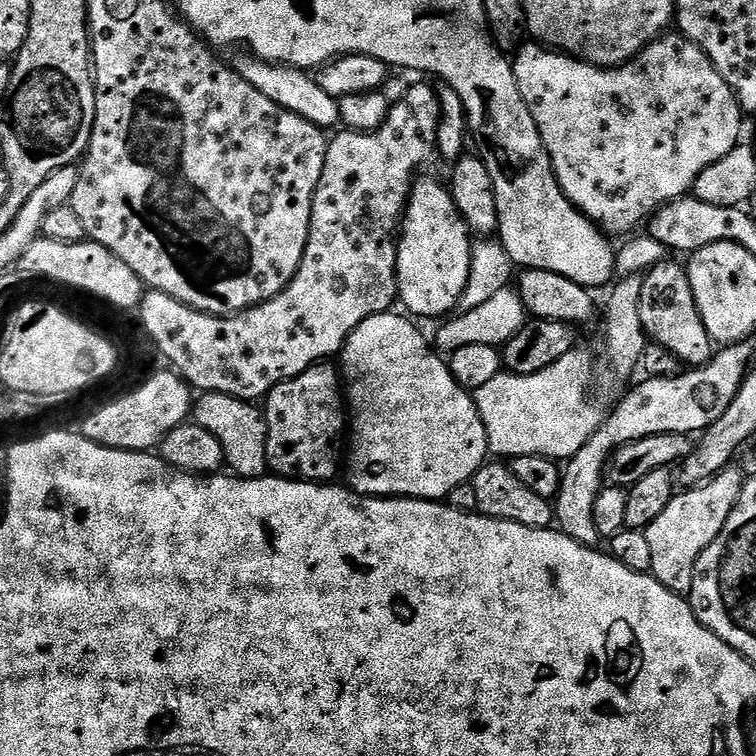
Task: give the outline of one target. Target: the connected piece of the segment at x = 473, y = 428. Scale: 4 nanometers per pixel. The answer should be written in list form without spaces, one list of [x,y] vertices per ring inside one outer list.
[[[389,310],[366,318],[366,322],[359,324],[346,338],[338,357],[338,368],[346,381],[346,396],[350,401],[346,484],[363,496],[399,496],[440,502],[454,486],[469,483],[489,459],[486,426],[476,409],[473,393],[454,378],[445,357],[433,347],[429,337],[427,340],[407,315],[395,316],[394,313]]]

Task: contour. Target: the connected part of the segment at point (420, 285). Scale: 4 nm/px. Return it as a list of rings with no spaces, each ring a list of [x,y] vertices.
[[[417,179],[408,195],[408,206],[402,217],[402,231],[398,236],[396,246],[396,291],[399,303],[409,308],[407,311],[416,316],[442,316],[447,317],[459,305],[462,294],[466,290],[466,282],[470,278],[472,265],[473,241],[464,217],[452,201],[452,193],[436,180]]]

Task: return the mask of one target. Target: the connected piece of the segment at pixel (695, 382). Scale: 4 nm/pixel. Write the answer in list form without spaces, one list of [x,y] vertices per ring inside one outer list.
[[[741,342],[721,347],[703,366],[689,367],[687,370],[681,371],[678,376],[644,378],[633,392],[626,393],[627,391],[625,391],[619,397],[621,400],[616,409],[613,412],[611,409],[598,426],[598,430],[594,430],[594,434],[590,434],[586,446],[582,446],[582,450],[578,450],[578,454],[574,454],[563,465],[560,489],[554,501],[554,520],[559,531],[574,538],[574,542],[579,544],[599,545],[602,537],[598,534],[598,526],[594,526],[594,502],[598,499],[600,491],[606,487],[606,469],[614,453],[622,446],[629,444],[631,440],[650,438],[654,434],[682,434],[683,436],[702,434],[707,428],[714,426],[714,422],[718,422],[718,418],[722,418],[722,414],[726,414],[726,410],[730,410],[730,402],[734,402],[738,390],[744,385],[744,378],[750,371],[748,363],[752,360],[750,345],[751,343]]]

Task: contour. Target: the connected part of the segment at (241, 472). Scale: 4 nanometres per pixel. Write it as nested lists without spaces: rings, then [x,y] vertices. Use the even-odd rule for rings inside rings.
[[[205,392],[195,401],[194,420],[210,430],[214,438],[218,438],[224,463],[235,475],[246,480],[256,480],[269,471],[266,454],[268,423],[264,420],[263,411],[255,403],[239,400],[230,394]]]

